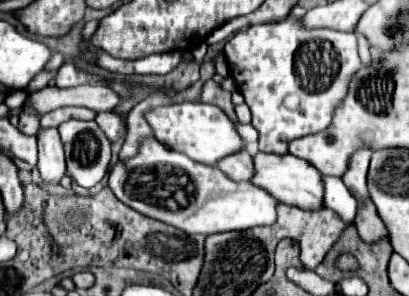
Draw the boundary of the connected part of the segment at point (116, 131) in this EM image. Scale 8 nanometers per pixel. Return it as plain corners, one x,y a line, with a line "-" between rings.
117,110
99,112
95,121
103,132
107,134
107,138
111,142
117,142
119,138
125,138
125,134
127,134
127,122
125,122
123,114
119,114

